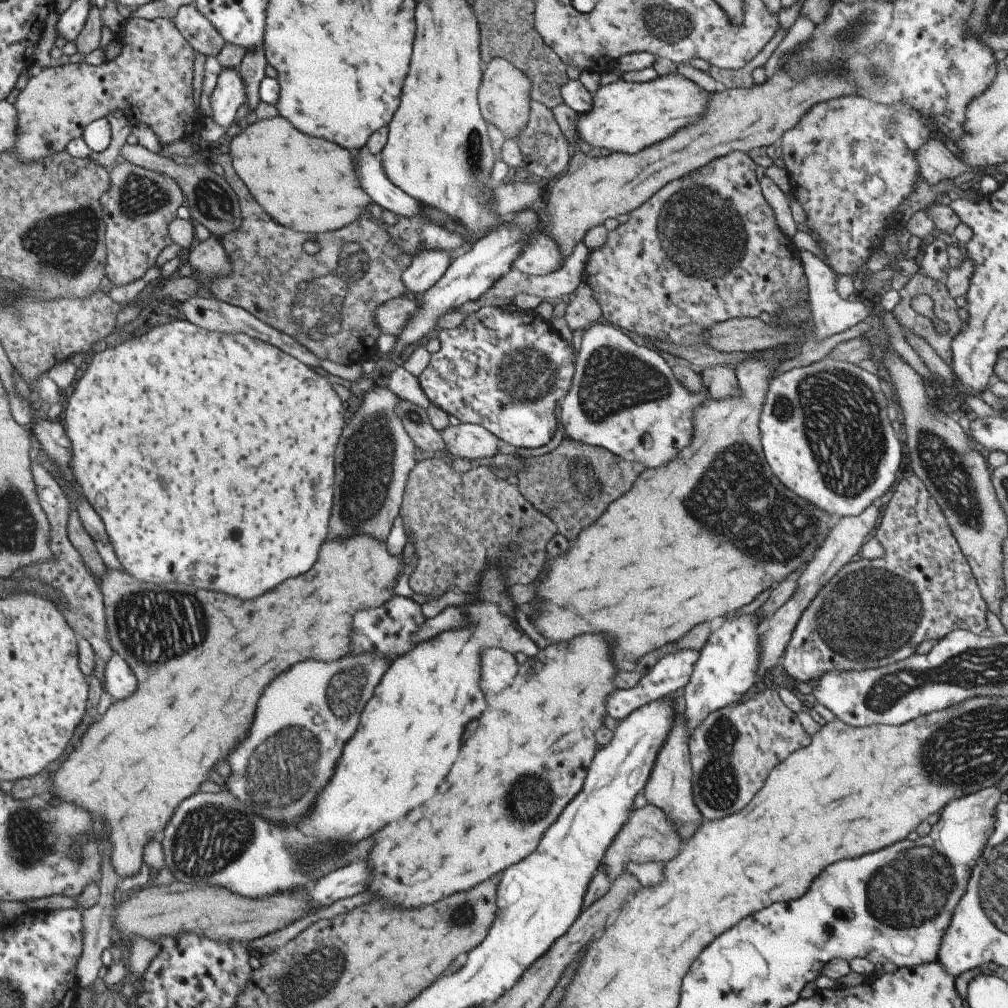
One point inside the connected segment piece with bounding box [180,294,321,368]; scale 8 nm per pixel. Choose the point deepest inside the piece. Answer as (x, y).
(214, 315)

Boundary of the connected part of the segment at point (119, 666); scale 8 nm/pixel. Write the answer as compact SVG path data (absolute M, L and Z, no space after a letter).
M112 653L104 670L104 689L112 698L128 698L136 692L136 676L122 656Z

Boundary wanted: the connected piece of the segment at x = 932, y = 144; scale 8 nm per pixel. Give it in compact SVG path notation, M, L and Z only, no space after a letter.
M930 137L924 146L918 148L916 160L920 166L920 175L930 185L952 180L971 171L970 166L966 166L938 138L934 140Z

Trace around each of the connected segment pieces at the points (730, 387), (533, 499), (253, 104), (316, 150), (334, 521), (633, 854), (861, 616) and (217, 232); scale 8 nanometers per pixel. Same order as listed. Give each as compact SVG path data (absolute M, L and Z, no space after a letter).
M713 365L706 367L701 374L704 391L712 400L724 400L740 396L738 380L732 366Z
M564 437L561 444L546 456L533 457L530 460L524 457L524 470L518 474L520 484L517 487L526 500L556 522L560 534L564 534L568 540L576 540L576 534L584 526L590 526L608 508L610 502L626 494L647 469L646 464L640 462L624 459L614 462L613 458L612 452L605 448Z
M264 46L258 48L256 52L245 52L241 65L238 68L238 74L246 86L246 102L249 110L254 110L261 101L259 97L260 81L266 76L266 56Z
M277 116L263 119L250 126L244 125L241 134L237 134L230 143L230 156L236 174L248 186L256 202L286 228L303 233L327 233L352 224L368 210L372 198L362 190L358 176L354 172L356 151L345 149L329 140L302 134L296 130L287 118Z
M376 386L362 396L361 406L350 418L348 425L344 426L335 450L336 478L333 486L332 516L328 524L329 538L352 538L358 534L368 534L372 538L378 538L380 542L385 542L388 538L393 522L399 516L408 475L421 456L414 440L408 436L400 418L396 416L394 408L400 400L402 398L396 396L389 387Z
M646 805L642 808L634 809L630 813L628 822L624 824L622 830L616 835L614 842L606 850L599 868L604 868L604 872L608 874L610 882L614 882L618 876L624 874L628 862L666 862L672 860L674 855L681 851L682 844L683 842L680 840L674 824L664 816L662 810L654 805Z
M916 475L904 477L900 482L897 482L894 490L895 493L892 495L891 501L887 503L887 509L885 510L884 516L882 516L882 522L880 522L875 536L878 542L884 547L884 556L871 561L862 560L859 557L850 561L843 569L836 572L832 580L828 584L825 584L820 592L816 593L816 598L812 599L812 602L804 609L802 616L798 619L794 632L791 634L790 642L786 645L783 658L781 659L784 670L792 679L798 682L813 684L817 680L820 680L826 672L830 672L830 670L866 670L894 664L894 662L900 662L900 660L904 660L910 654L915 653L916 648L922 642L926 642L926 640L939 641L947 634L950 634L950 632L954 632L954 630L967 630L977 635L988 632L986 617L988 606L982 598L980 588L978 588L978 583L972 574L970 564L966 560L958 541L954 538L948 526L948 521L944 518L944 514L942 514L942 510L938 506L938 502L930 496L930 492L926 490L926 486L924 486L922 480Z
M126 143L122 146L119 156L121 160L126 160L130 164L174 178L184 192L186 206L191 215L190 220L195 224L200 223L202 226L206 226L209 232L217 238L226 232L234 232L240 226L242 212L240 212L240 204L238 204L238 195L234 194L223 176L214 172L211 164L198 160L197 163L188 166L188 164L178 164L172 157L165 158L160 155L150 152L139 143L134 145Z

